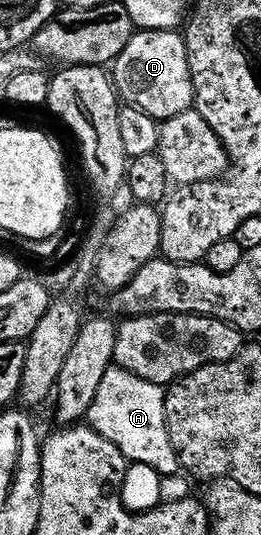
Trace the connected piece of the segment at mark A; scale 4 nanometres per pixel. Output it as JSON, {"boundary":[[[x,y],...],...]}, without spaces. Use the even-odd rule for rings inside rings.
{"boundary":[[[109,369],[101,379],[101,385],[97,389],[97,395],[88,409],[86,416],[87,426],[98,432],[106,441],[116,446],[121,456],[125,455],[128,463],[141,463],[150,465],[162,477],[168,477],[175,471],[181,470],[180,458],[174,453],[174,445],[170,433],[166,429],[166,417],[164,416],[164,397],[166,391],[161,384],[152,383],[149,379],[139,379],[131,371],[123,369]]]}

